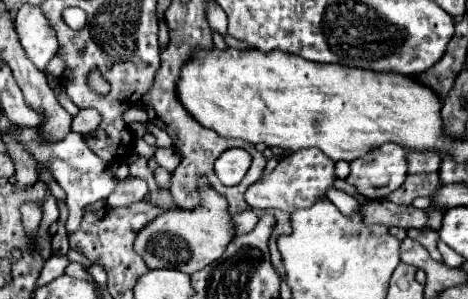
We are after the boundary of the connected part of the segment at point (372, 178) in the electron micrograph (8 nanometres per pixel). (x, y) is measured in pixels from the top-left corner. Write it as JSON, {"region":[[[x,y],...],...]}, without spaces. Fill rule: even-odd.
{"region":[[[383,143],[351,163],[347,181],[367,199],[383,199],[399,189],[405,177],[407,161],[403,147],[397,143]]]}

